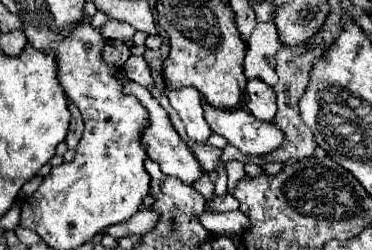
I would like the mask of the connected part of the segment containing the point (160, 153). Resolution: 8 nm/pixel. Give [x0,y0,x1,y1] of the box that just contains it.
[120,78,202,184]

